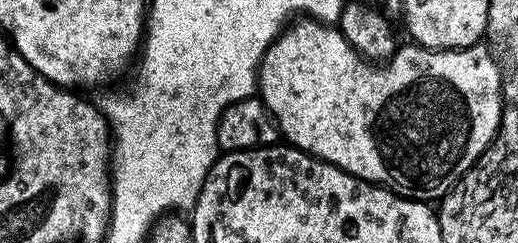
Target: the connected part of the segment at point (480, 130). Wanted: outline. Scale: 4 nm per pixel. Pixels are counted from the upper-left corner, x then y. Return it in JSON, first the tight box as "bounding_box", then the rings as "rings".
{"bounding_box":[258,16,502,203],"rings":[[[307,16],[301,17],[281,30],[280,35],[272,41],[263,60],[260,61],[258,97],[271,112],[272,119],[280,127],[281,135],[297,150],[304,150],[307,154],[312,154],[315,158],[321,158],[323,162],[330,163],[331,166],[337,166],[362,180],[374,183],[375,186],[387,186],[395,194],[401,194],[403,198],[415,198],[418,202],[431,203],[433,200],[443,198],[452,189],[454,183],[479,160],[482,152],[496,137],[496,129],[500,126],[500,107],[502,105],[500,66],[491,49],[484,44],[467,46],[465,50],[428,50],[425,46],[407,45],[401,45],[396,49],[388,61],[377,64],[360,55],[335,25],[317,22],[315,18]]]}

